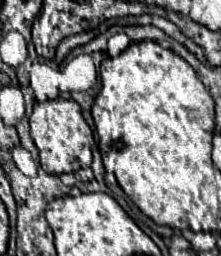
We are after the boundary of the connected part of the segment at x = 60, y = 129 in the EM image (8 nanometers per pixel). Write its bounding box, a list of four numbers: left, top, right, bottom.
[30,99,94,173]

